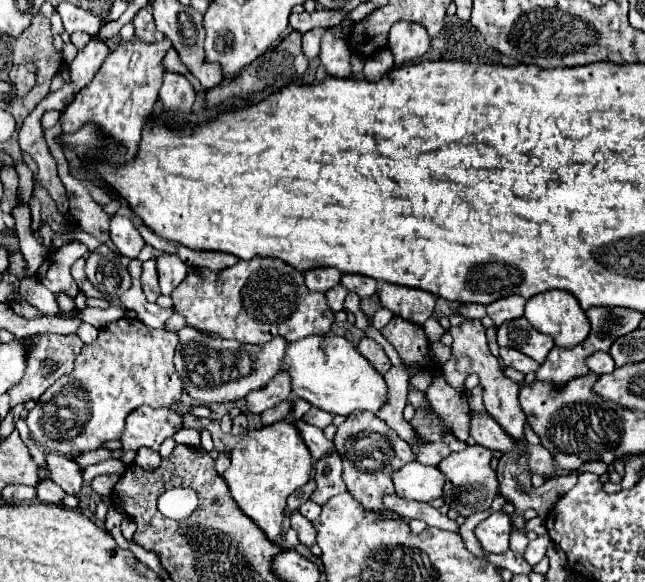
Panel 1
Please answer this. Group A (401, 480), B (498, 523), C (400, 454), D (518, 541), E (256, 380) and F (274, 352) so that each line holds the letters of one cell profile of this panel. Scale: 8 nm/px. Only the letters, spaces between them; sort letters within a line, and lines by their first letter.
A
B
C
D
E F

